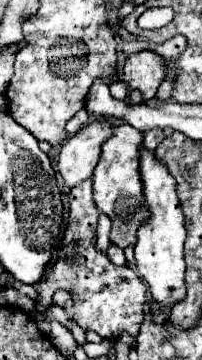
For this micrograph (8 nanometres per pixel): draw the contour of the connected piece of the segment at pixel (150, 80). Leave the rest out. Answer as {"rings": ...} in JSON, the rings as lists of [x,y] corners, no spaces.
{"rings":[[[139,51],[125,59],[123,79],[129,89],[139,89],[143,99],[151,99],[157,93],[159,83],[165,77],[165,61],[155,51]]]}

